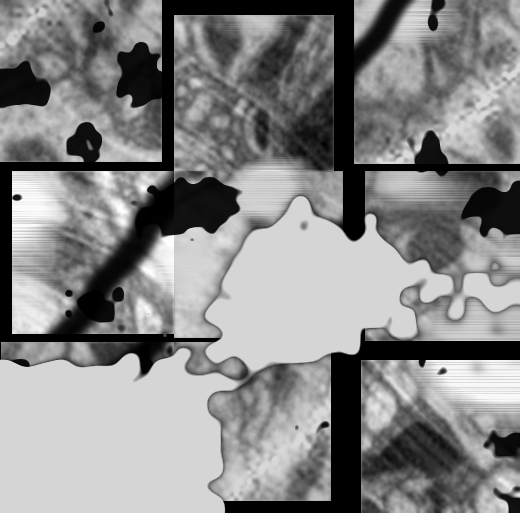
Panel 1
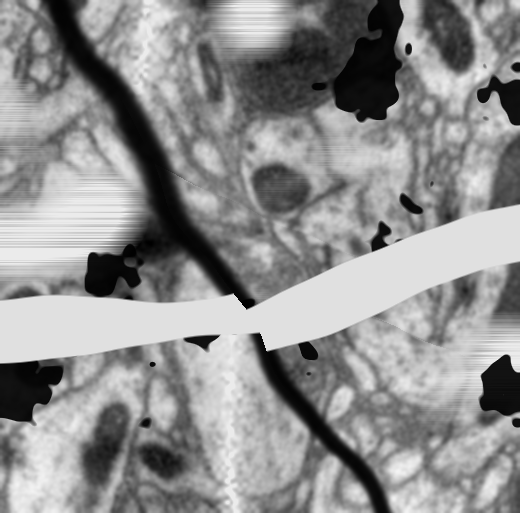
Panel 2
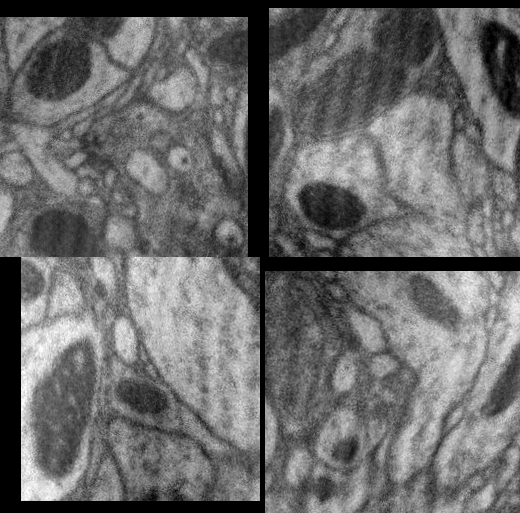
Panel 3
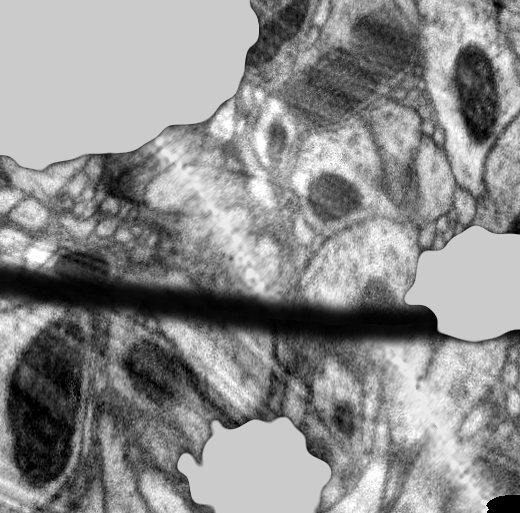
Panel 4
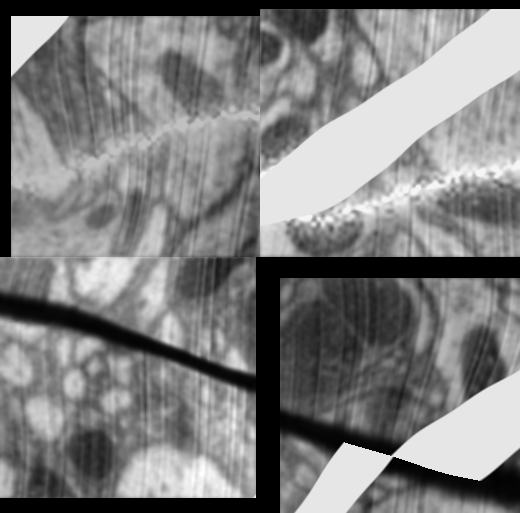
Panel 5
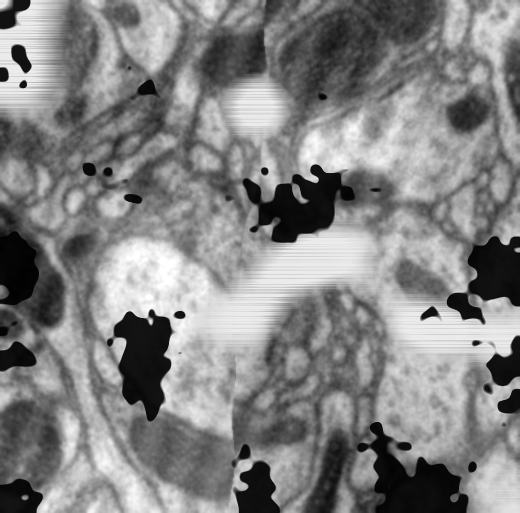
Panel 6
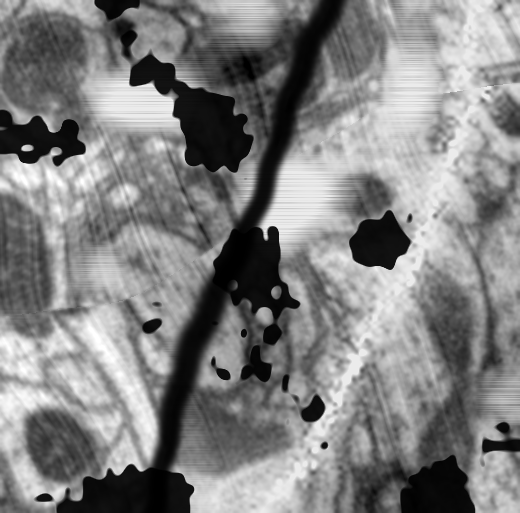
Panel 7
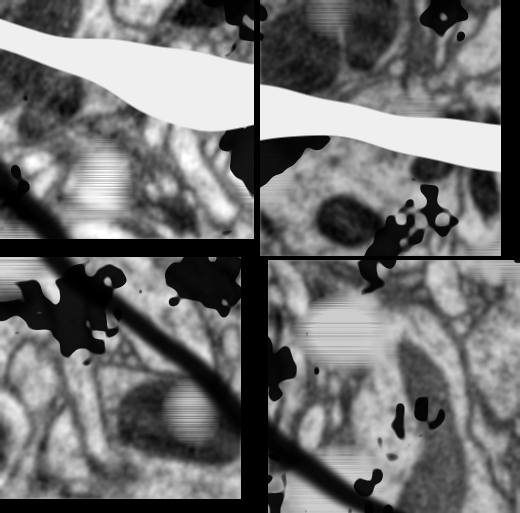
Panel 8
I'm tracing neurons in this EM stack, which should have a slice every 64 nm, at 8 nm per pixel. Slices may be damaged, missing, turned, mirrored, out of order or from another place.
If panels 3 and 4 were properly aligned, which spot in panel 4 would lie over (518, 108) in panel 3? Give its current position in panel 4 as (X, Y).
(481, 126)

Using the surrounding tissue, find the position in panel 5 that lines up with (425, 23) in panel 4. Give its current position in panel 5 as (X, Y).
(425, 298)

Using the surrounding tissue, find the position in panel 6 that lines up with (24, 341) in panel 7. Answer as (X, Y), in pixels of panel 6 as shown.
(1, 344)

